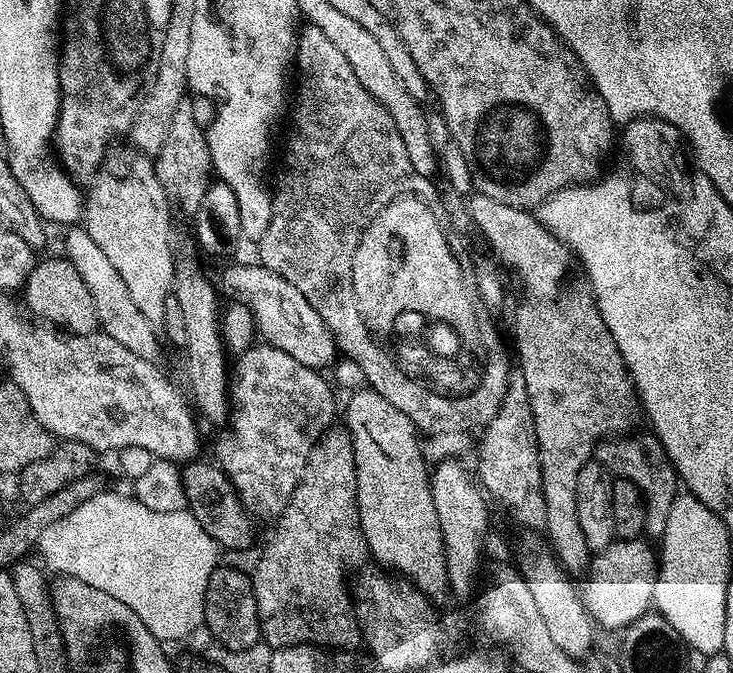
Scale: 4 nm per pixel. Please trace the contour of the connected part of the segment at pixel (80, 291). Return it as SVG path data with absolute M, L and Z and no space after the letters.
M57 254L49 260L37 259L33 263L32 273L22 285L23 292L25 300L23 303L26 308L28 303L27 311L33 317L73 336L97 331L98 314L94 310L94 300L90 298L90 292L86 290L86 282L82 282L78 270L74 270L74 266L63 255Z

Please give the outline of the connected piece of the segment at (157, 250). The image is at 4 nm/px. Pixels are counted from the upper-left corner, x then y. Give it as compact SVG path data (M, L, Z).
M113 147L105 155L96 175L91 177L84 196L84 215L82 227L88 231L90 238L94 238L95 244L110 258L114 270L126 282L126 291L130 294L134 306L142 312L142 318L150 322L163 321L166 310L166 298L174 288L177 265L172 264L172 244L168 239L172 236L172 220L168 217L170 201L164 192L164 187L156 177L155 163L134 147Z

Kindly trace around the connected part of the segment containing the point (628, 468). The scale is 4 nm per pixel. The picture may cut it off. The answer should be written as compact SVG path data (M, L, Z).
M629 435L621 444L601 442L596 445L594 459L612 473L613 477L629 480L644 496L644 532L649 537L660 538L666 530L670 508L678 495L678 477L676 468L670 462L666 450L655 435Z

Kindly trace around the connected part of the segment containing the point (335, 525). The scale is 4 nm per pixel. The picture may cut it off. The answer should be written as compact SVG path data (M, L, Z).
M333 426L316 441L310 450L310 458L306 458L302 478L298 478L298 486L294 486L288 505L275 517L275 524L272 537L265 542L256 565L250 568L263 643L268 643L272 650L291 644L329 644L332 648L359 645L362 640L360 626L350 584L344 581L344 571L364 559L367 561L370 553L360 530L360 512L356 508L356 463L347 427Z

